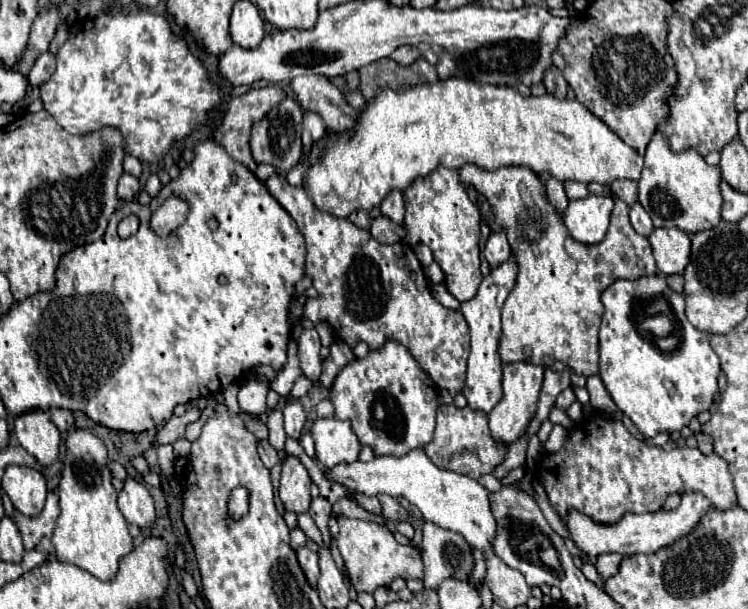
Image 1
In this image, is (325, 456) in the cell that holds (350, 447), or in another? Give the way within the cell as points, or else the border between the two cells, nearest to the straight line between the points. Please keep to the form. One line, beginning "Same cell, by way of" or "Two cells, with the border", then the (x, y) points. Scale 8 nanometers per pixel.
Same cell, by way of (340, 456)

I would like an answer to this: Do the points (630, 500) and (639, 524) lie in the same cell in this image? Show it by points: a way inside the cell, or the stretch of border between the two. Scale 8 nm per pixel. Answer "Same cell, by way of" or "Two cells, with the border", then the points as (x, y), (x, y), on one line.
Two cells, with the border (597, 523), (614, 524), (617, 523), (617, 520), (622, 520), (622, 517), (629, 512), (637, 514), (655, 513), (663, 508)

